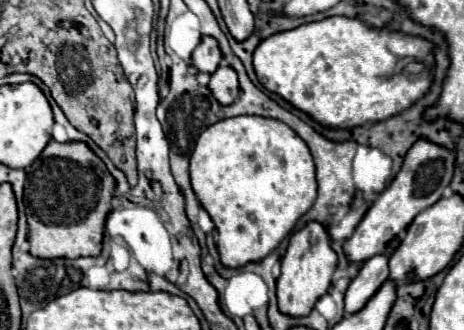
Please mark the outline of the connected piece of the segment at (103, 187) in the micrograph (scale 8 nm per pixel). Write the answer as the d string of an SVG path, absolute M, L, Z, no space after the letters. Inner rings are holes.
M50 142L28 168L26 220L30 254L36 258L98 256L104 222L110 212L114 180L100 158L82 142Z

